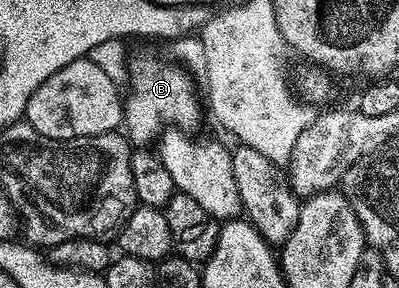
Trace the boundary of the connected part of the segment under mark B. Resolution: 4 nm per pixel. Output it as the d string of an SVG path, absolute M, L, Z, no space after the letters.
M136 58L131 59L130 65L127 67L127 79L126 87L128 86L128 94L126 90L126 97L123 99L124 104L124 121L122 123L123 129L126 131L127 137L130 139L131 145L136 148L144 148L149 145L148 141L155 139L157 135L161 133L165 128L175 128L177 130L183 130L185 132L195 131L195 126L200 122L200 104L202 108L202 102L196 99L196 86L197 83L194 81L192 74L185 69L184 66L177 64L175 61L168 60L163 62L160 58Z

